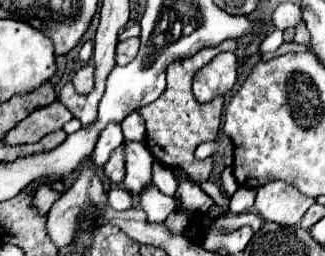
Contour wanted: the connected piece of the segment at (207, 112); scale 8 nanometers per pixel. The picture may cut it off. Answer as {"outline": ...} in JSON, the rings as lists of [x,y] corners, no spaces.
{"outline":[[[226,39],[222,41],[218,47],[210,47],[210,49],[202,49],[198,55],[190,57],[190,59],[182,59],[182,61],[174,61],[168,67],[166,73],[166,89],[164,93],[150,105],[146,105],[140,115],[146,119],[146,145],[150,149],[150,153],[162,161],[162,165],[172,167],[172,169],[184,169],[188,173],[190,179],[194,181],[206,181],[210,177],[212,171],[212,163],[200,163],[194,157],[196,147],[202,141],[212,141],[218,135],[220,129],[221,117],[223,113],[223,96],[217,96],[212,101],[200,105],[194,95],[192,95],[192,77],[194,73],[204,67],[206,63],[210,63],[218,53],[224,51],[236,51],[236,41],[234,39]]]}

